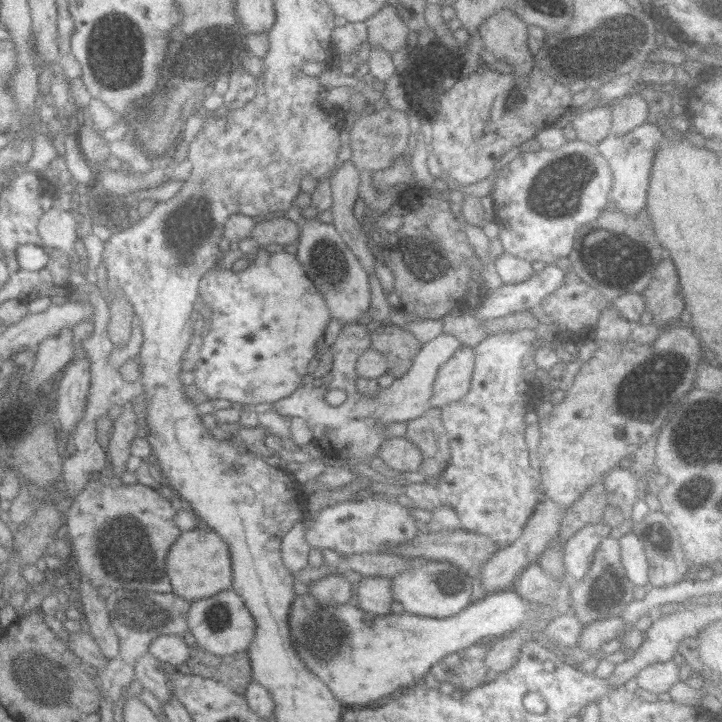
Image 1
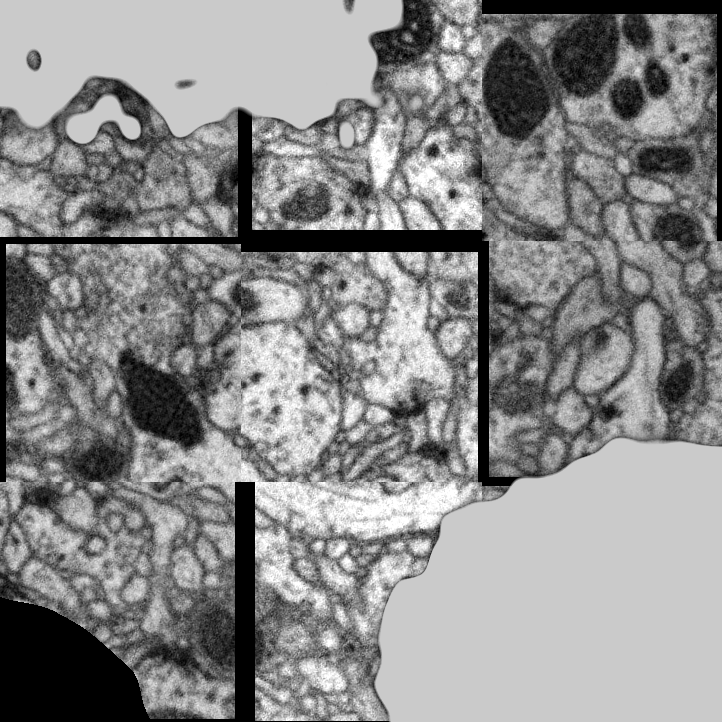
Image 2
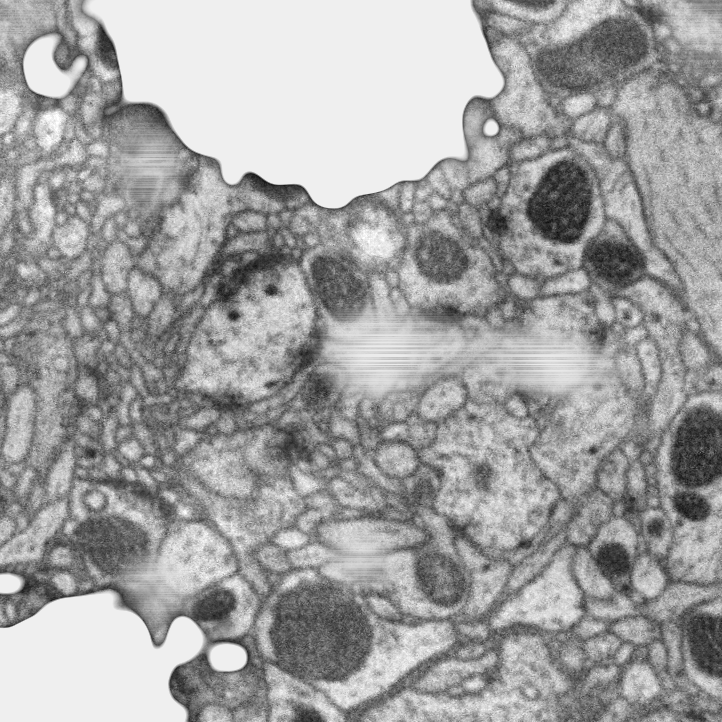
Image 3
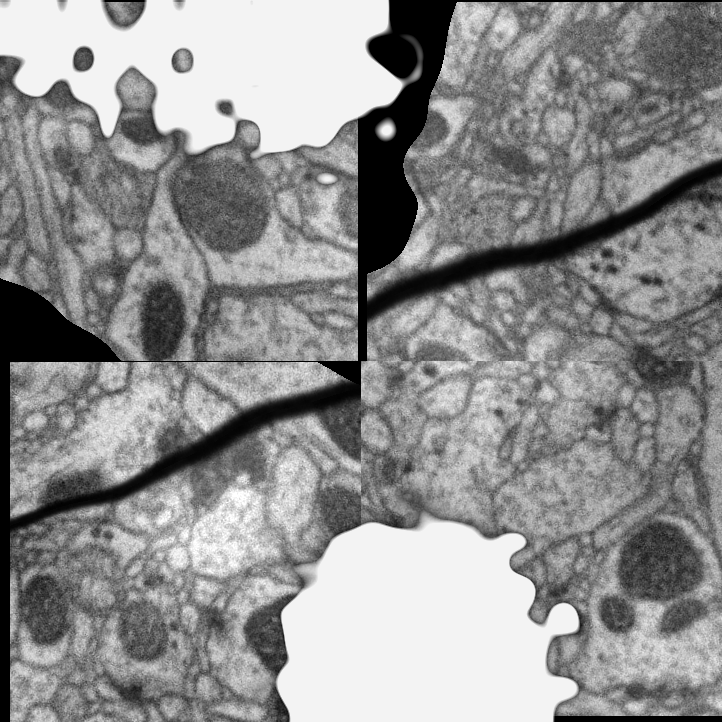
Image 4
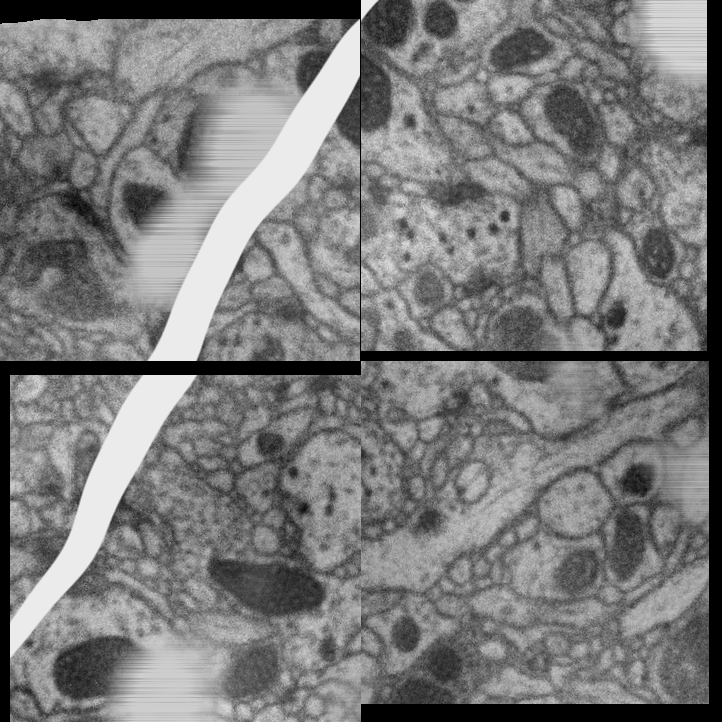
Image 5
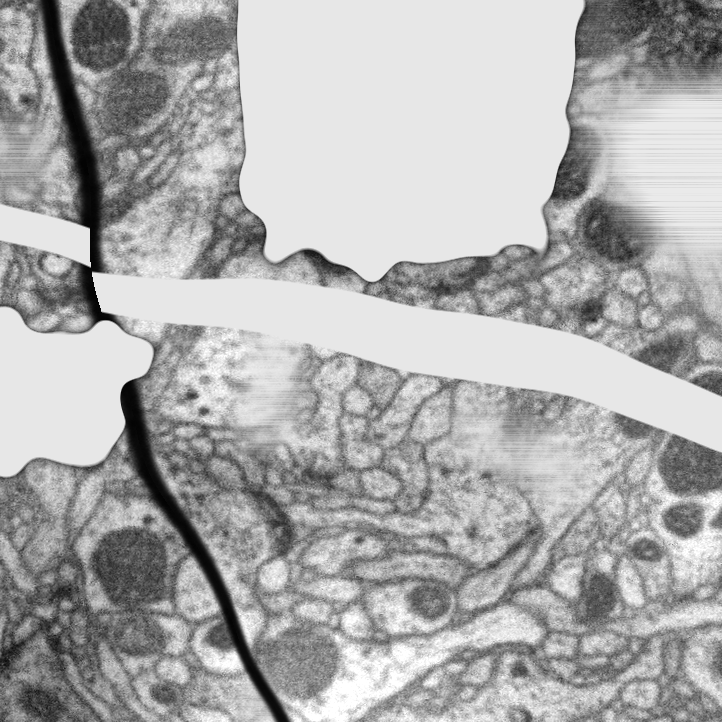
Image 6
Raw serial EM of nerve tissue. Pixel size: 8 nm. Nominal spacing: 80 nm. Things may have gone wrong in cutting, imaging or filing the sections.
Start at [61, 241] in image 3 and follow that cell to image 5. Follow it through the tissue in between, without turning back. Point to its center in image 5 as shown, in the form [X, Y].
[272, 721]

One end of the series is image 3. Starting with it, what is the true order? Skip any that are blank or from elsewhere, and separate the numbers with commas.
3, 4, 6, 1, 2, 5

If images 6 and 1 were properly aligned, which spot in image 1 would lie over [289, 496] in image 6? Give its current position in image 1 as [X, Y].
[311, 468]

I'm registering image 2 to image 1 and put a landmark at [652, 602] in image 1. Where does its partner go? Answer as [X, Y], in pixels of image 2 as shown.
[704, 195]

